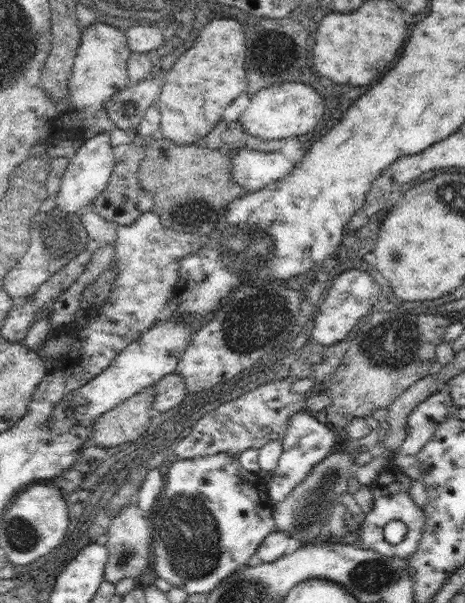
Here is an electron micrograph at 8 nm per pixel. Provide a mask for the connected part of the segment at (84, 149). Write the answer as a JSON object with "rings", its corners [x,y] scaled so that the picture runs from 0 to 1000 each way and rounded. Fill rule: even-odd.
{"rings":[[[232,219],[206,222],[176,239],[166,254],[148,265],[120,327],[120,345],[129,345],[146,355],[163,355],[166,350],[202,335],[202,330],[232,308],[239,289],[245,285],[249,267],[241,245]]]}

